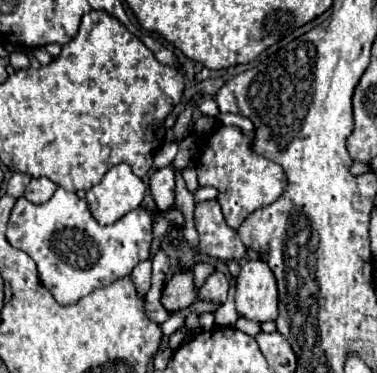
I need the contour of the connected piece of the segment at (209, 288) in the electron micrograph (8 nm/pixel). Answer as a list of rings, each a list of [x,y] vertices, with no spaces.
[[[214,271],[214,273],[206,279],[204,287],[200,289],[198,299],[214,301],[214,303],[224,303],[224,301],[226,301],[226,295],[228,295],[228,287],[230,287],[230,285],[228,285],[226,275],[220,273],[220,271]]]

